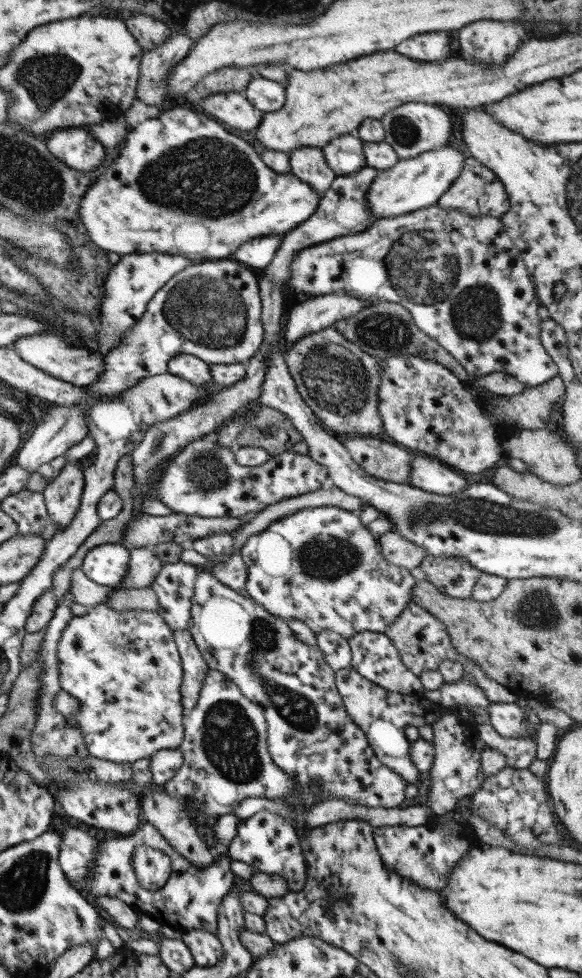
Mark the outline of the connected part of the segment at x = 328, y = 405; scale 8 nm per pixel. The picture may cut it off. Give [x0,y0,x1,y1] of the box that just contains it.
[284,326,383,436]

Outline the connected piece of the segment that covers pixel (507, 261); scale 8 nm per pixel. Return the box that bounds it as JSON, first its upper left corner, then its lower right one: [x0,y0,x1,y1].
[288,204,558,388]

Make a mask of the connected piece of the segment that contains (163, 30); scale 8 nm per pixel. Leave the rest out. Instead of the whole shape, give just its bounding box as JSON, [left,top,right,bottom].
[124,15,171,51]

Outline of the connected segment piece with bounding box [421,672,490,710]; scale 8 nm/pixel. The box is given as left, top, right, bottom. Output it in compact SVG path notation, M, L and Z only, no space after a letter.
M463 673L459 680L444 682L437 690L423 690L422 696L444 710L452 704L486 708L490 703L473 676Z

